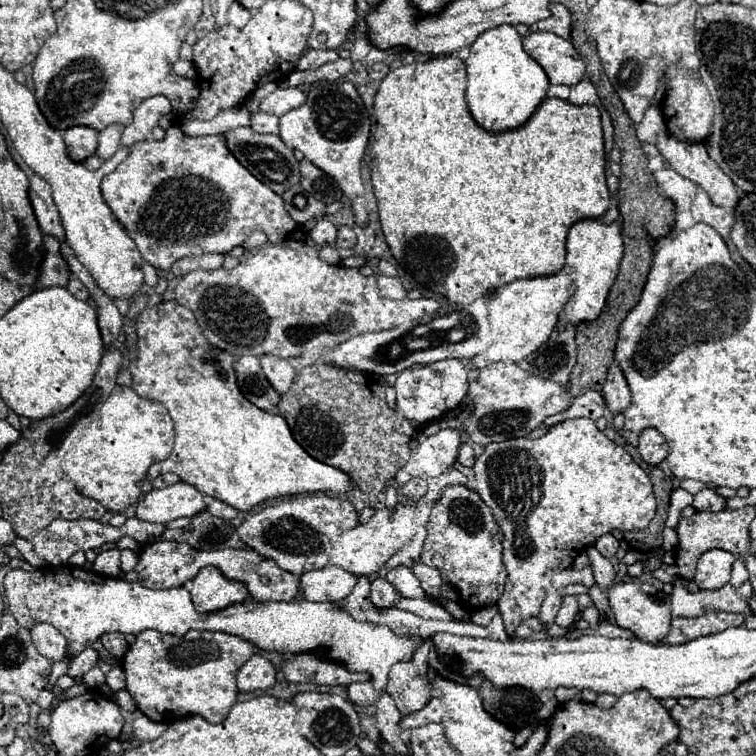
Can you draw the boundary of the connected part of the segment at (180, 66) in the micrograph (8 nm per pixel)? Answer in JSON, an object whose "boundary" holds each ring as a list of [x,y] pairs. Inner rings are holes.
{"boundary":[[[179,59],[173,65],[174,72],[183,76],[184,78],[189,78],[195,80],[197,78],[197,71],[193,65],[193,63]]]}

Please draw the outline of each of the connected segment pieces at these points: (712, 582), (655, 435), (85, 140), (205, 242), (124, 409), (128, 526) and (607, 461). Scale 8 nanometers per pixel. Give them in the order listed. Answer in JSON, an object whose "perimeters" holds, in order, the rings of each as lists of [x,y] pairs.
{"perimeters":[[[[707,550],[705,554],[699,556],[699,564],[693,580],[703,590],[721,588],[729,582],[733,560],[735,556],[727,550]]],[[[645,428],[639,434],[639,452],[645,464],[657,466],[667,458],[667,442],[655,428]]],[[[73,126],[63,132],[69,158],[83,162],[97,152],[97,130],[91,126]]],[[[173,124],[163,140],[143,140],[133,144],[129,156],[115,168],[115,172],[103,178],[101,192],[115,218],[135,240],[143,260],[161,270],[171,270],[173,260],[187,256],[201,256],[207,252],[227,254],[235,246],[243,244],[253,230],[265,232],[269,242],[279,244],[297,228],[281,196],[237,162],[237,158],[227,150],[223,136],[189,138],[183,134],[179,124]]],[[[117,386],[103,402],[101,410],[79,418],[67,432],[63,438],[63,444],[67,444],[67,454],[61,460],[61,468],[83,496],[101,502],[111,512],[125,512],[141,500],[141,482],[147,478],[147,468],[153,462],[165,460],[173,452],[173,434],[173,420],[159,402],[141,398],[127,386]]],[[[129,518],[123,526],[121,532],[127,536],[133,536],[137,542],[141,544],[149,544],[153,540],[157,540],[157,536],[161,536],[165,530],[163,524],[153,524],[153,522],[143,522],[139,518]]],[[[589,418],[559,422],[537,440],[511,438],[505,442],[491,442],[477,456],[473,472],[473,490],[477,490],[481,500],[491,508],[501,532],[505,534],[503,564],[507,568],[507,582],[505,594],[499,598],[497,606],[505,620],[507,634],[513,634],[523,620],[539,614],[541,602],[551,586],[553,572],[569,568],[579,552],[577,548],[593,544],[605,532],[613,532],[617,528],[623,532],[641,530],[657,512],[657,500],[645,470],[635,464],[631,454],[597,430],[595,422]]]]}

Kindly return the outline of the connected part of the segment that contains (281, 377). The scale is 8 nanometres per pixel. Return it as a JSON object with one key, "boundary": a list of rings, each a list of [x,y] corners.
{"boundary":[[[263,354],[261,356],[261,368],[265,372],[265,376],[269,378],[271,386],[277,390],[277,392],[287,392],[293,378],[295,378],[295,370],[293,366],[285,360],[285,358],[277,358],[277,356],[271,356],[271,354]]]}

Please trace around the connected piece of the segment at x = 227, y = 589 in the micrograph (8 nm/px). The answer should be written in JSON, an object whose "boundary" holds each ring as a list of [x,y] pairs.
{"boundary":[[[205,566],[189,584],[187,584],[193,604],[199,612],[211,612],[217,608],[225,608],[235,602],[243,602],[249,592],[241,582],[233,582],[221,574],[215,566]]]}

